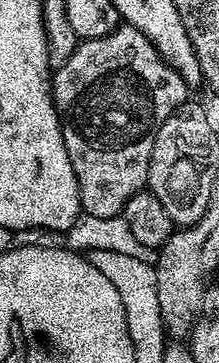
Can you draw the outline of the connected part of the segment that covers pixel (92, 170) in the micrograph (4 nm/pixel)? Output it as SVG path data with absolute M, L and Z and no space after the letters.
M120 26L114 32L110 32L108 36L102 36L96 40L82 41L76 47L73 55L65 63L58 65L56 72L59 73L54 73L53 76L53 99L56 112L62 116L63 141L67 147L69 162L73 166L77 178L79 207L86 215L93 218L113 218L122 213L125 202L129 202L129 198L133 198L133 194L144 191L147 183L147 171L149 170L149 158L151 157L157 130L161 126L161 122L165 122L165 118L169 118L185 103L188 99L189 89L186 82L160 58L159 51L151 45L149 38L145 38L145 34L141 34L133 26Z

